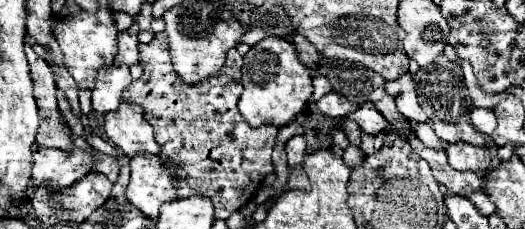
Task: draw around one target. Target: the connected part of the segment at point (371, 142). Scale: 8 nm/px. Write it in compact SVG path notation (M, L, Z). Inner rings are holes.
M362 133L360 149L362 149L366 155L370 155L370 153L374 153L374 151L378 151L378 149L382 147L382 141L384 141L384 137L386 137L386 133L380 133L380 135L376 135L376 137Z

